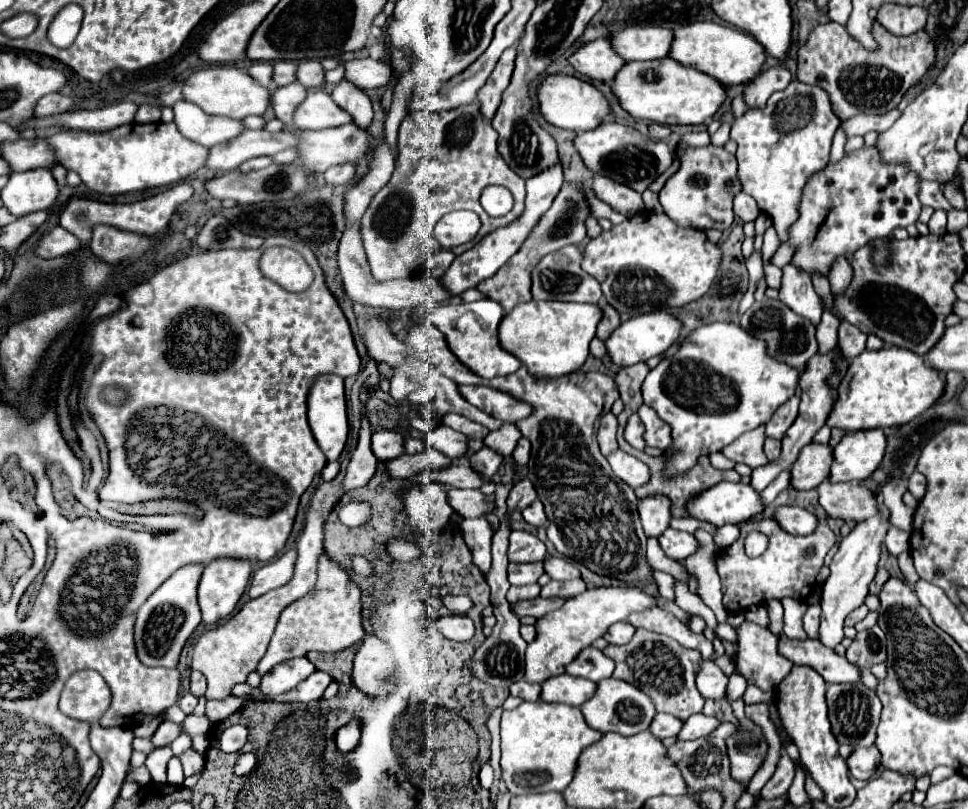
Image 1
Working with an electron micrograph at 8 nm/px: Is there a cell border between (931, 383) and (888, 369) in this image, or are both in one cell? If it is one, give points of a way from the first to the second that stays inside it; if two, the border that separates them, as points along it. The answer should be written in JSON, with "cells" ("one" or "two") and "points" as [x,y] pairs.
{"cells":"one","points":[[913,363],[897,369]]}

